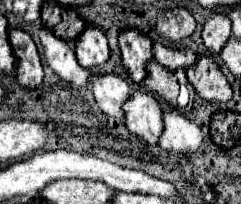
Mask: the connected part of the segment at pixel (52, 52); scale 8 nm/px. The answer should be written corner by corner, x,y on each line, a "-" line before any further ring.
40,29
40,41
44,47
46,63
52,67
52,71
66,83
70,83
76,89
84,89
90,79
90,69
82,69
74,55
74,45
60,41
52,31

